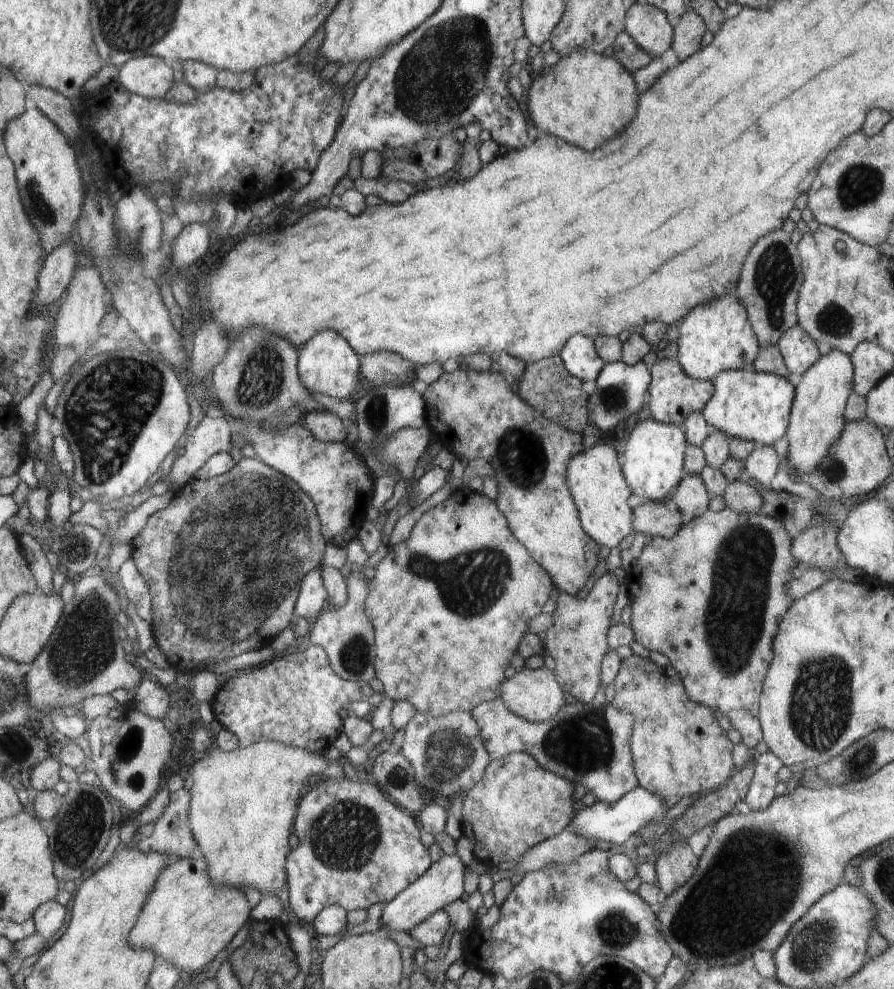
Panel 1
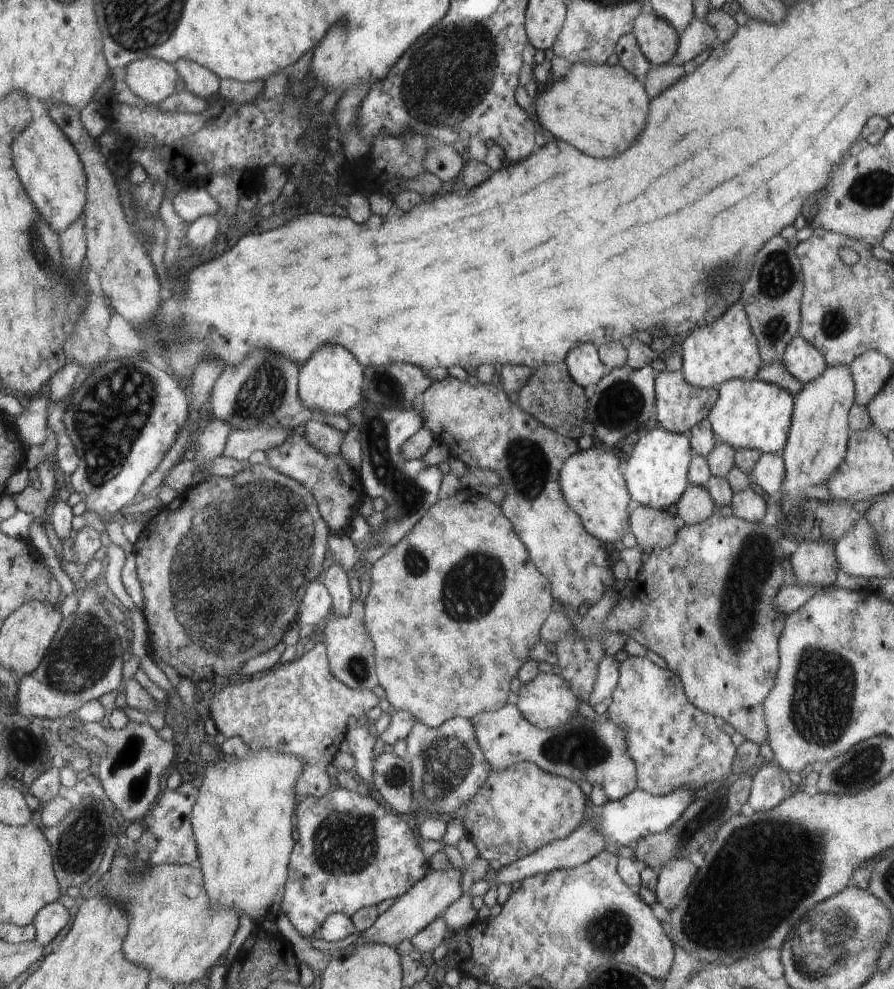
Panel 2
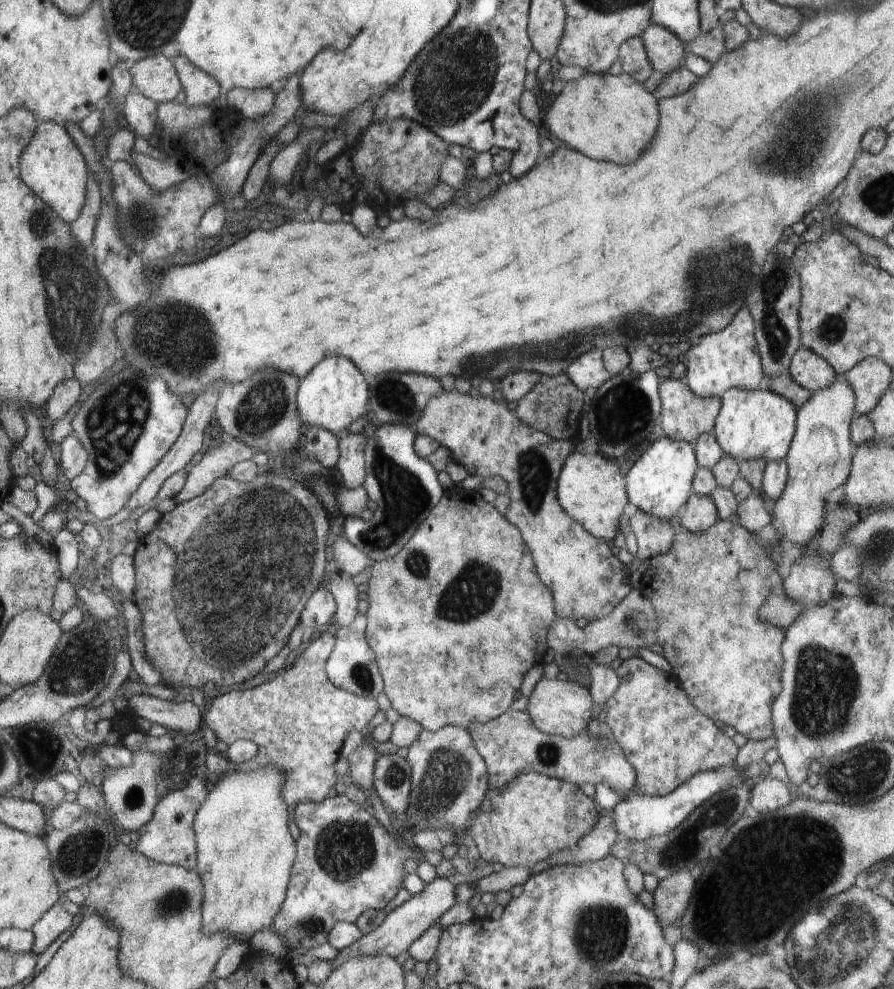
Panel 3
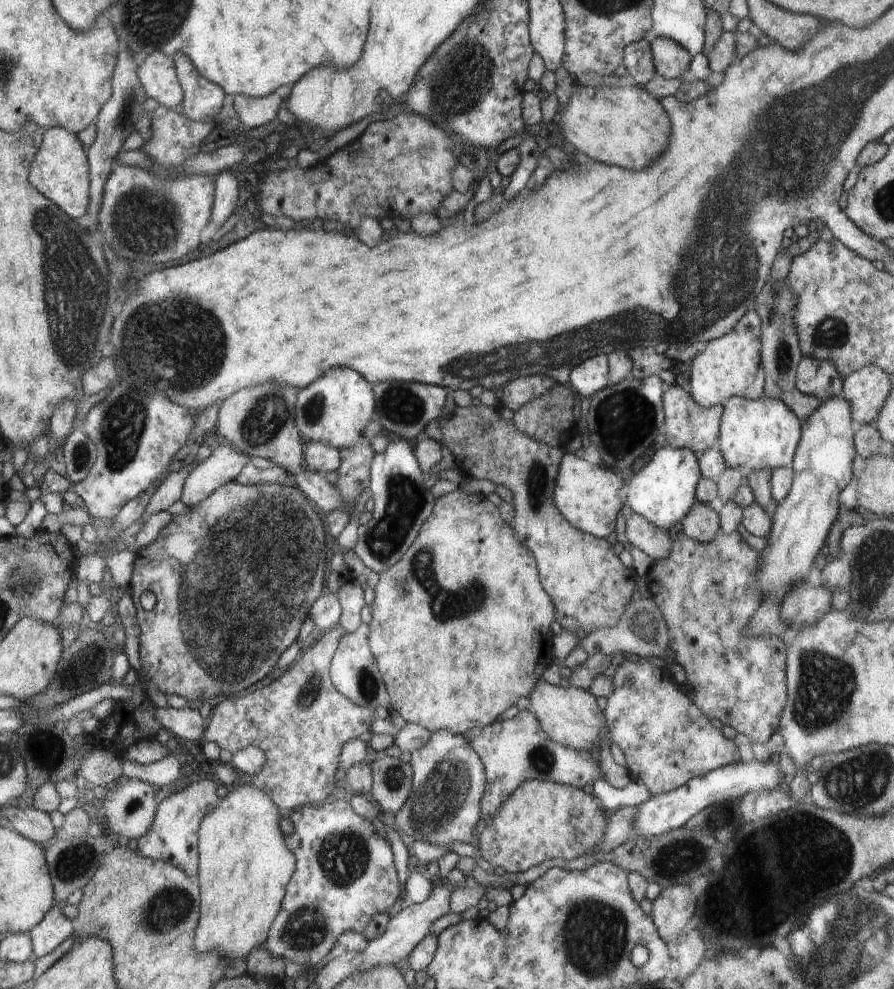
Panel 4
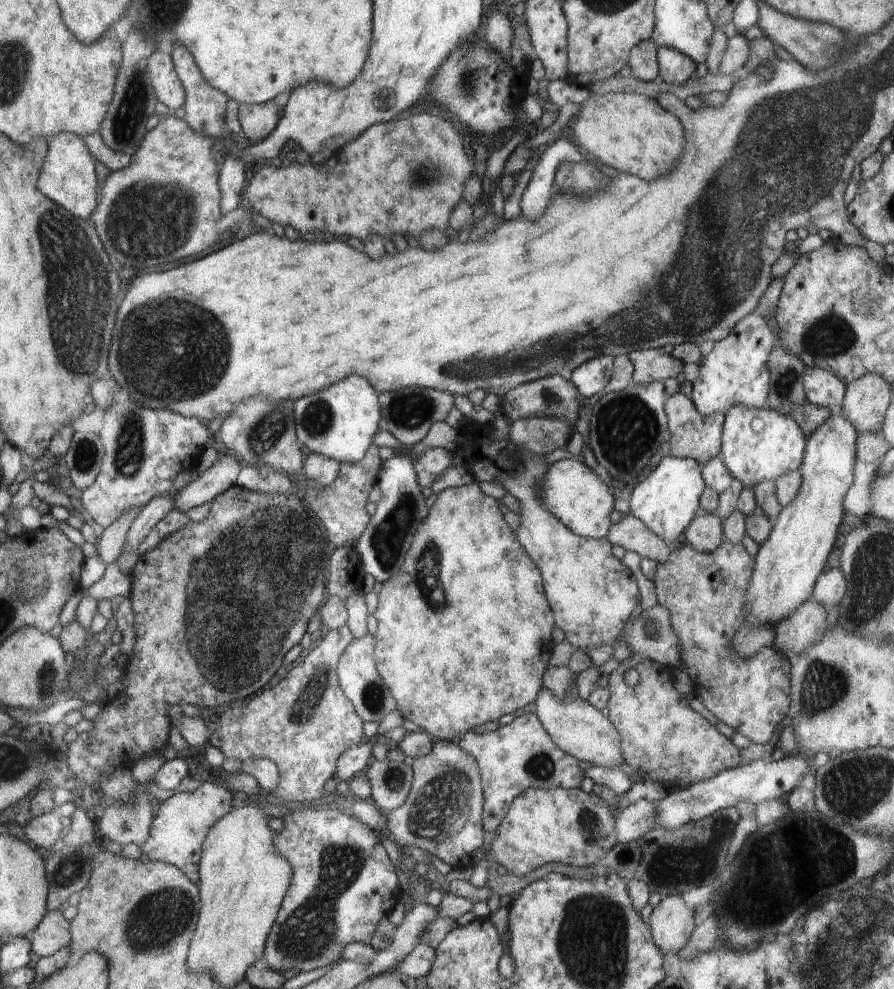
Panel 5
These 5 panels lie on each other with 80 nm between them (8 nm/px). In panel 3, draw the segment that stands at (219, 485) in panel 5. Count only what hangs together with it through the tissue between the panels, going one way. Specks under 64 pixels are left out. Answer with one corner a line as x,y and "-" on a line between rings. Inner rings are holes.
224,435
221,443
209,445
202,460
187,474
182,490
173,500
183,503
200,496
216,480
228,477
235,464
252,461
255,453
252,447
240,442
236,437

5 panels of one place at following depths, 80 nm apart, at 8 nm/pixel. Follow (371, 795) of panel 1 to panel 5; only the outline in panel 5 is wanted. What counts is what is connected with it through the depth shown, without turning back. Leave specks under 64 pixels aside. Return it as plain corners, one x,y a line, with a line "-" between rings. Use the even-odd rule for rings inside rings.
334,805
320,810
304,808
294,812
279,809
278,816
284,827
280,832
274,832
273,846
289,862
293,878
265,944
264,966
280,973
286,970
300,973
334,965
344,959
343,951
350,943
370,945
378,920
388,916
388,912
400,902
400,882
394,872
396,868
384,852
378,836
364,823
354,820
352,814
342,814
342,810

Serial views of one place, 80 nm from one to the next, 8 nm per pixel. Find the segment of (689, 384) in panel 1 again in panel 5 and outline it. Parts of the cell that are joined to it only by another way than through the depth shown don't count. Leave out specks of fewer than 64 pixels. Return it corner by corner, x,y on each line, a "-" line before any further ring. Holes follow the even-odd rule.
678,392
666,403
670,427
670,452
672,457
694,459
701,465
714,459
721,452
721,436
724,432
725,415
704,416
698,412
696,405
688,397

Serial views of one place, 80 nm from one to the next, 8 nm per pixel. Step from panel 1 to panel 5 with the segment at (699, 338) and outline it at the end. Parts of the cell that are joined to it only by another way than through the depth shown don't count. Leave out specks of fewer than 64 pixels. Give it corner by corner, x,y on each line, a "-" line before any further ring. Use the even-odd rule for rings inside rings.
757,311
738,322
726,338
716,341
714,349
699,362
699,376
692,389
692,401
704,416
726,414
737,405
768,410
771,381
768,368
770,353
777,336

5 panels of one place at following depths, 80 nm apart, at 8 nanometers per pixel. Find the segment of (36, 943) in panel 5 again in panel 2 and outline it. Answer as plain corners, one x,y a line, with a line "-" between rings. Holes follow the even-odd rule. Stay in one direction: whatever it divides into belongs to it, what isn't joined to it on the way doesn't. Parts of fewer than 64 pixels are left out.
54,901
54,904
47,904
41,908
40,913
33,920
37,932
35,941
39,945
46,946
52,942
58,932
68,924
70,920
68,911
61,901

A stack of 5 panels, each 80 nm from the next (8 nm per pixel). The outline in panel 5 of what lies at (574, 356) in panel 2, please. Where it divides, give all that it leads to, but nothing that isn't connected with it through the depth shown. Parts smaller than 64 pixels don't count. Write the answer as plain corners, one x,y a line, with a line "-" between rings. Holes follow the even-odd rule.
600,355
581,364
571,376
578,390
591,401
594,397
604,394
603,390
610,382
614,370
614,357

